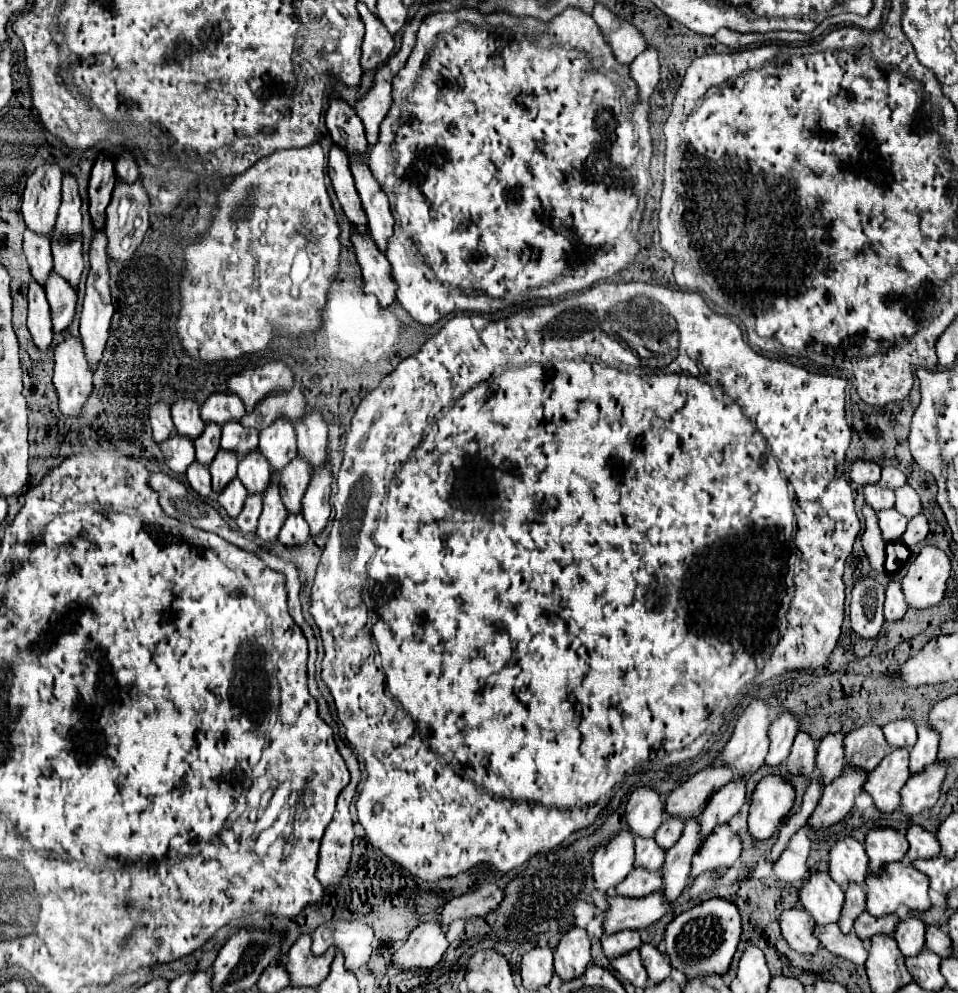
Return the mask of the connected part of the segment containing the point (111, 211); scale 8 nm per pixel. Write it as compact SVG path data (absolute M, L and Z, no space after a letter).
M138 179L136 183L116 183L112 201L106 207L106 235L108 235L108 255L116 261L126 261L140 247L144 233L148 229L148 209L150 199L148 193Z

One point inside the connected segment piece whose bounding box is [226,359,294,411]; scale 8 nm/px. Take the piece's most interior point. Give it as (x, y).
(250, 384)

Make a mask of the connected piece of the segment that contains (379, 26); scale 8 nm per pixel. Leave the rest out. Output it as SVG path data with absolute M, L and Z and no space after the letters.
M362 1L356 3L356 9L366 25L360 63L362 63L362 69L374 69L376 65L384 63L390 57L390 53L394 49L394 39L386 31L386 25L378 19L378 15L372 13Z

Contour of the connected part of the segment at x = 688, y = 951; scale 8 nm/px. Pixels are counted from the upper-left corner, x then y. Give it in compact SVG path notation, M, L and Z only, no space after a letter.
M708 899L700 905L680 913L666 927L666 953L670 957L672 967L680 969L686 977L710 975L710 973L726 973L730 961L736 953L740 941L740 913L732 901L726 899Z

